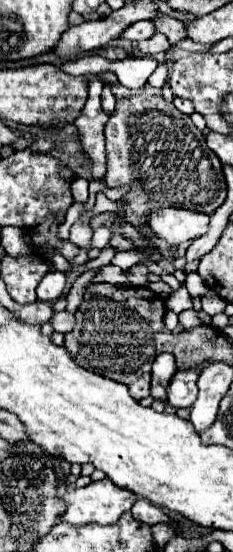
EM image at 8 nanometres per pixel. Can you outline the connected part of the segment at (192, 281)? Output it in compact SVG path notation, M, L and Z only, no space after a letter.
M191 272L186 275L185 286L191 296L204 296L209 290L203 279L199 278L197 272Z

